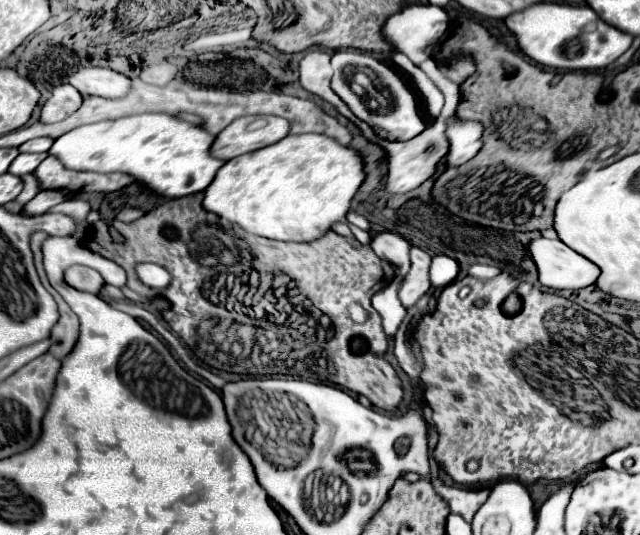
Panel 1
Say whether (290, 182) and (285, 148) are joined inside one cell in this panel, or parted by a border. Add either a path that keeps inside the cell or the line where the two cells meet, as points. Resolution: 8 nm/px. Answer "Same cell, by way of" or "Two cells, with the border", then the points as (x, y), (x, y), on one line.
Same cell, by way of (283, 183)

